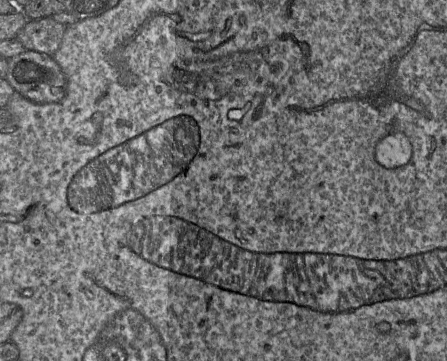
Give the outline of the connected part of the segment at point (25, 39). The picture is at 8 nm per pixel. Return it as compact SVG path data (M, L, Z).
M52 17L28 20L17 38L26 50L33 50L50 56L59 50L67 26Z

